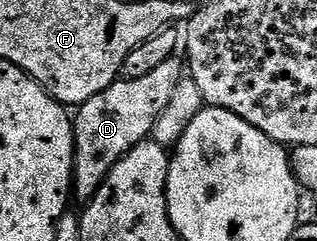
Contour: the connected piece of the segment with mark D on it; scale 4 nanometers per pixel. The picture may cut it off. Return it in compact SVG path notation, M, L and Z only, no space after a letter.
M175 57L164 61L148 77L139 79L119 78L104 93L96 93L81 107L73 112L74 124L74 181L72 195L75 200L89 201L104 185L108 173L127 155L132 148L147 142L153 136L156 121L172 95L176 93L178 84L184 78L184 63Z

